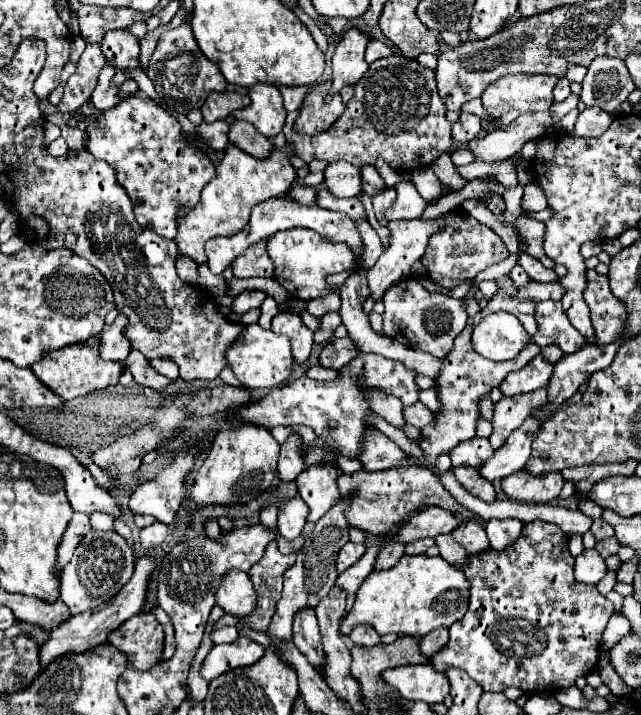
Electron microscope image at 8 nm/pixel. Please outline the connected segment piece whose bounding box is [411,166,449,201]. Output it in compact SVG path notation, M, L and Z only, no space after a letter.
M423 166L423 170L413 170L411 172L411 182L415 184L420 195L426 200L437 198L440 195L447 195L449 191L445 189L431 166Z

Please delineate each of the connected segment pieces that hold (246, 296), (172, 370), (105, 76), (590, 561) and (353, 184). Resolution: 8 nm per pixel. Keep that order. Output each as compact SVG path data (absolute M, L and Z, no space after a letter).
M245 290L233 300L233 310L243 314L243 312L247 312L251 308L259 308L265 298L267 298L267 294L261 292L261 290Z
M149 360L149 364L163 376L167 376L169 380L177 380L179 378L179 368L171 362L171 360Z
M105 66L101 70L101 74L99 74L99 84L95 88L95 94L91 96L91 102L93 102L93 106L99 112L105 112L105 110L109 110L109 108L113 108L113 106L119 104L117 88L111 86L111 82L109 82L113 78L113 74L115 74L115 70L111 66Z
M595 548L583 550L575 558L575 580L577 582L597 584L605 574L607 574L607 564Z
M333 162L325 168L323 186L337 198L351 198L361 192L359 168L349 162Z

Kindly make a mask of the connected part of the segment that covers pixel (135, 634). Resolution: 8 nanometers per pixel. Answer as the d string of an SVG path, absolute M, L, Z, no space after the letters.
M139 612L113 630L107 638L117 650L127 654L127 660L137 670L147 670L161 660L163 652L163 626L153 612Z

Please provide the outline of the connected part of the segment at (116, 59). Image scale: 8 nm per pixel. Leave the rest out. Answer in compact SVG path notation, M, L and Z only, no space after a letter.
M109 30L101 42L107 64L117 70L139 66L139 40L129 30Z

